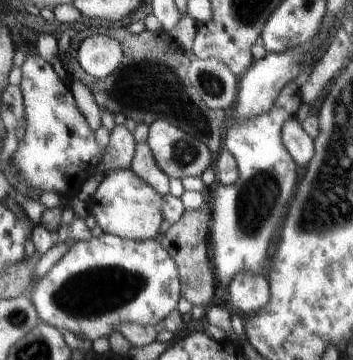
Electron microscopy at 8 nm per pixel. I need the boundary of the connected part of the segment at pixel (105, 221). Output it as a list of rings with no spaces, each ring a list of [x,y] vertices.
[[[132,169],[108,171],[108,175],[98,183],[97,193],[88,203],[89,213],[96,218],[102,231],[121,239],[133,241],[155,240],[162,225],[162,199],[150,185],[146,185]]]

